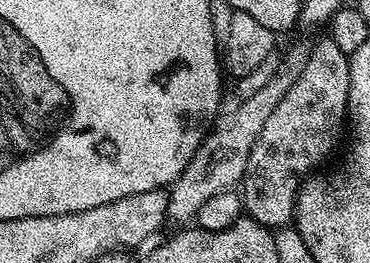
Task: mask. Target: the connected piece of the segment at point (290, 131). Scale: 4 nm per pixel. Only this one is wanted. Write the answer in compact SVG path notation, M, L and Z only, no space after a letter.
M327 46L324 52L315 50L309 59L309 66L293 82L289 94L281 98L281 103L273 109L273 114L265 121L265 130L257 138L253 150L249 154L249 162L245 166L245 174L241 181L243 211L246 215L261 222L264 228L278 230L292 223L295 214L295 199L299 193L301 181L312 175L323 164L323 159L331 152L339 131L345 128L345 113L349 102L349 66L350 59L341 50Z

